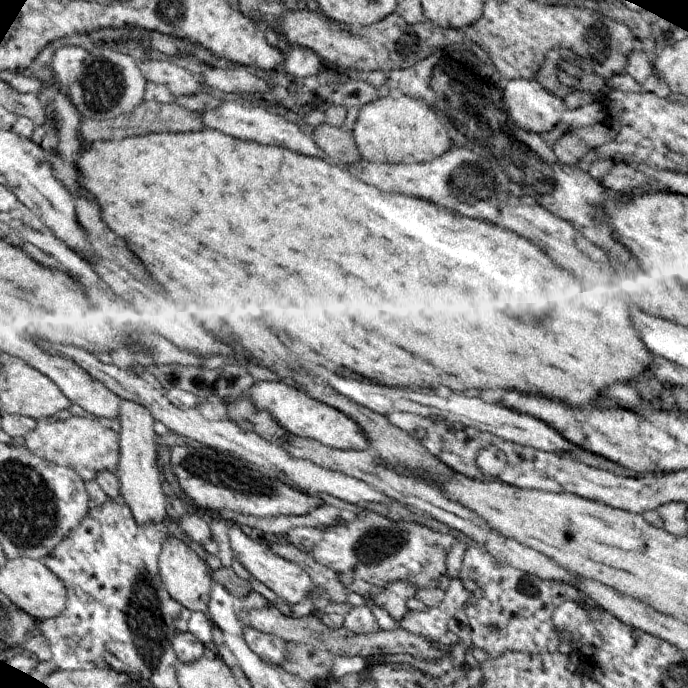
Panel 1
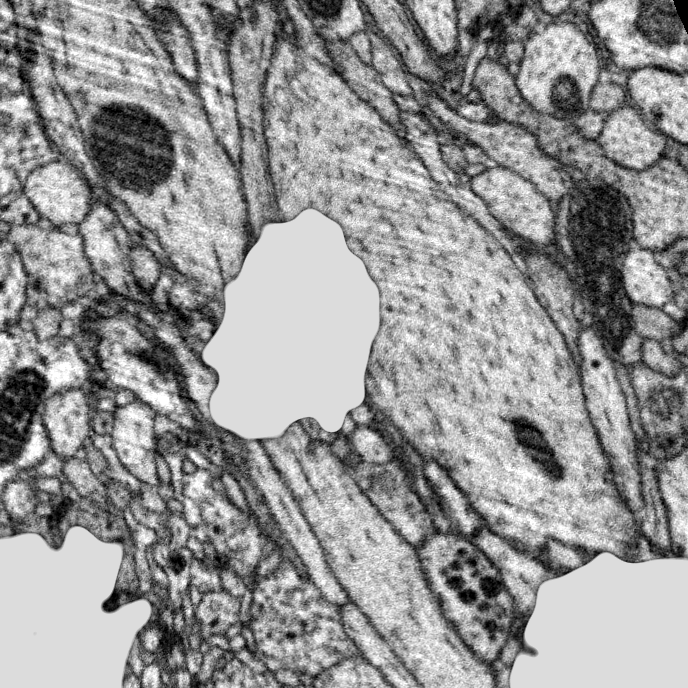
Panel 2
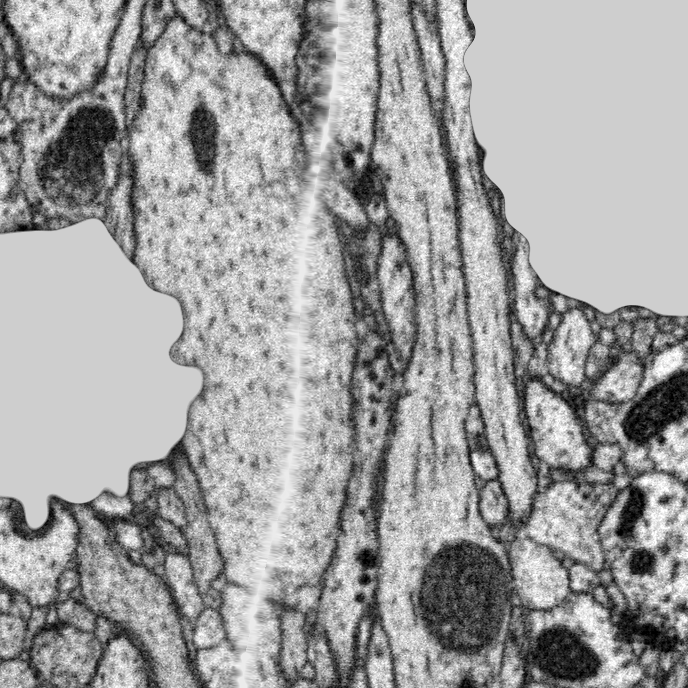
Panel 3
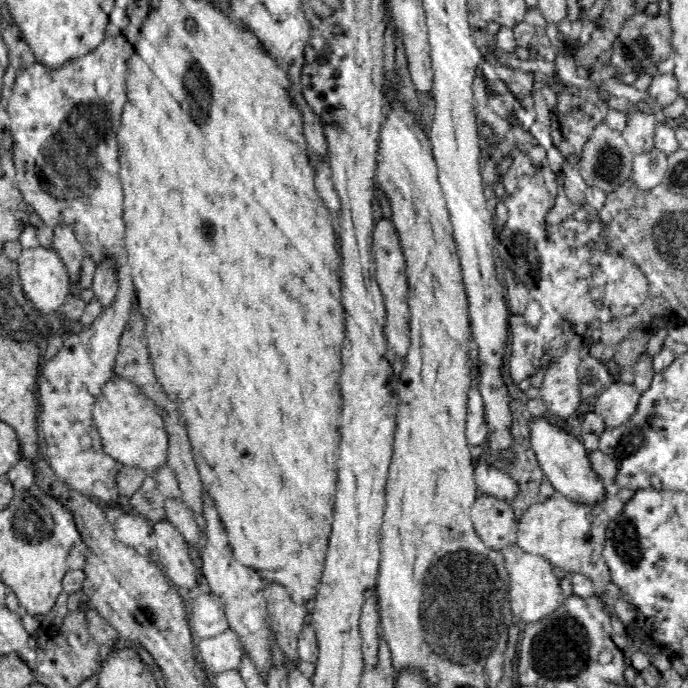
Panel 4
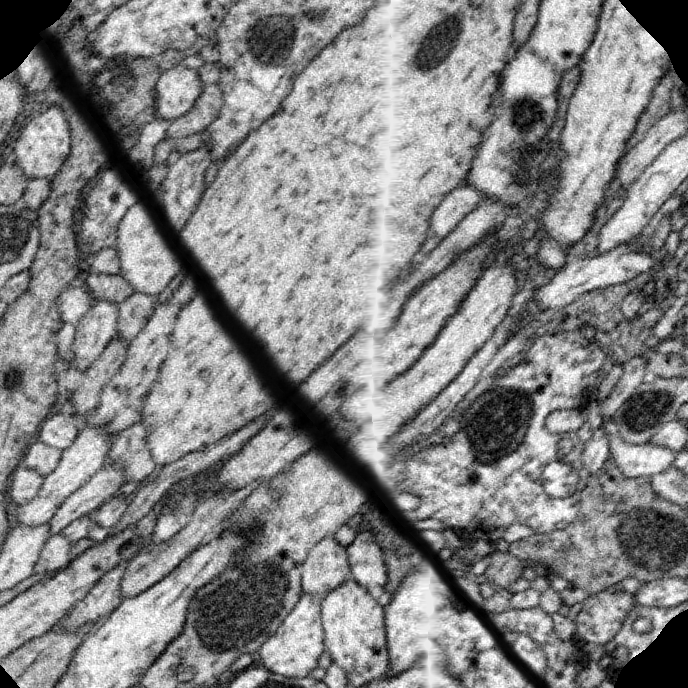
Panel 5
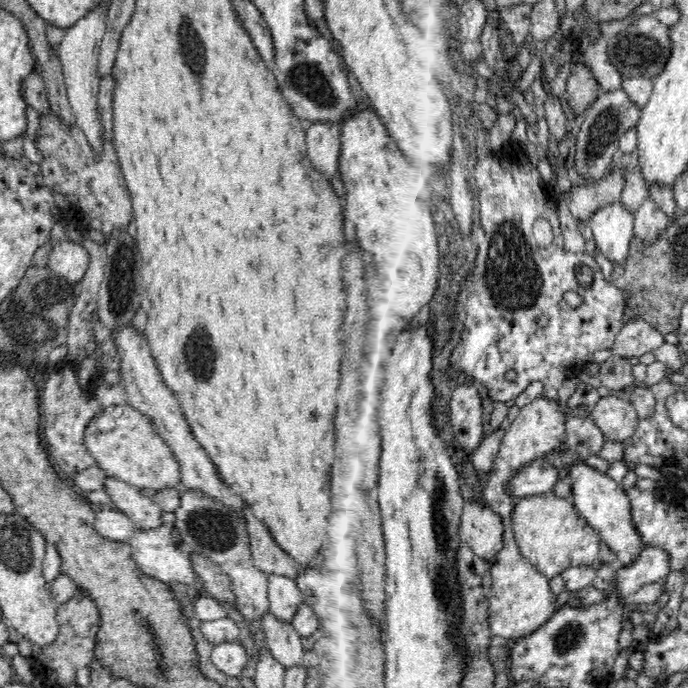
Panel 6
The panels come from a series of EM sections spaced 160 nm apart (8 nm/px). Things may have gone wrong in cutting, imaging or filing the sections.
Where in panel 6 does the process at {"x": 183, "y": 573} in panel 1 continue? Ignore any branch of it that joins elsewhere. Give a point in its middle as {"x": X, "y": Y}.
{"x": 616, "y": 417}

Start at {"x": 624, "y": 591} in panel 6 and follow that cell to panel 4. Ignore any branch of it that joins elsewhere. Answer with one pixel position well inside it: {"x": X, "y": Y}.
{"x": 562, "y": 654}

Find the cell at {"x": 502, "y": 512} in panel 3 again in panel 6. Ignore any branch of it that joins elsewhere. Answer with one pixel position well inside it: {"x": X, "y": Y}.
{"x": 480, "y": 529}

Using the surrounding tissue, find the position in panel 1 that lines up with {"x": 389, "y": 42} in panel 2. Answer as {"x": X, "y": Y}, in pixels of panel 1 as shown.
{"x": 180, "y": 64}

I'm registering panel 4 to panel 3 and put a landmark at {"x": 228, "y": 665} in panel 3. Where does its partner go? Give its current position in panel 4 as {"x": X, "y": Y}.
{"x": 226, "y": 655}

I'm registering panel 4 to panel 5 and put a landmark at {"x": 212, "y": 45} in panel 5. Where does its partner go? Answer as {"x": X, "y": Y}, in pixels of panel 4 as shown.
{"x": 31, "y": 216}

